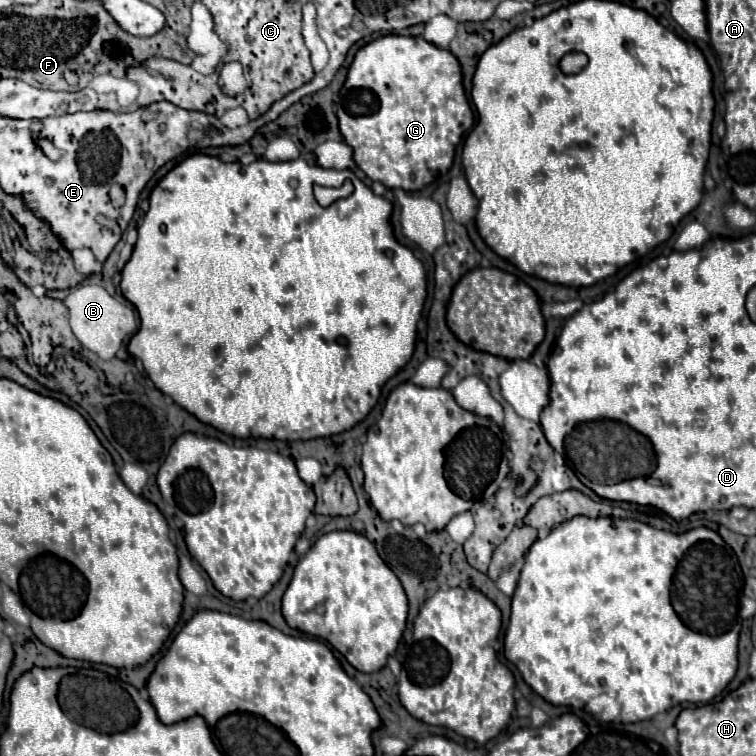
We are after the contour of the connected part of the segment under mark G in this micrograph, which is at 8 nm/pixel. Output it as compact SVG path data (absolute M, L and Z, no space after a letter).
M385 35L355 53L347 81L339 99L339 129L355 151L355 163L371 181L379 181L389 189L419 191L437 175L447 173L453 165L455 147L461 143L475 123L475 115L463 89L463 75L457 57L449 49L441 49L423 37Z

